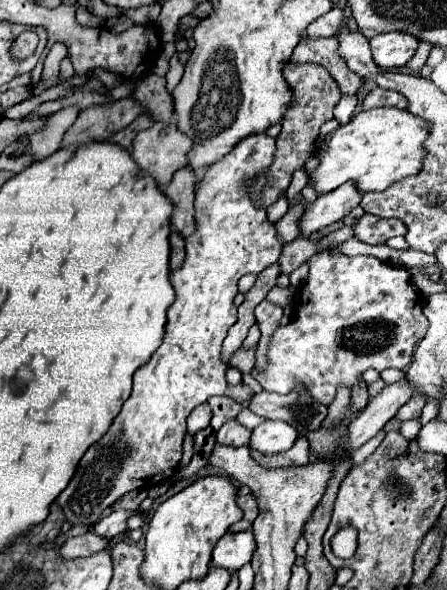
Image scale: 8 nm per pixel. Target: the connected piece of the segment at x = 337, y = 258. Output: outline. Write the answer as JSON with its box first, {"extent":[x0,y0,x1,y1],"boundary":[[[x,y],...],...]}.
{"extent":[252,250,428,406],"boundary":[[[322,250],[310,258],[310,274],[298,296],[296,318],[288,326],[280,326],[270,340],[268,364],[264,372],[252,368],[252,376],[264,390],[288,394],[298,386],[306,386],[314,400],[330,406],[340,384],[354,386],[368,370],[406,368],[412,362],[414,346],[426,336],[428,320],[422,314],[422,296],[410,284],[410,272],[400,266],[386,264],[374,256],[344,256],[336,250]]]}

